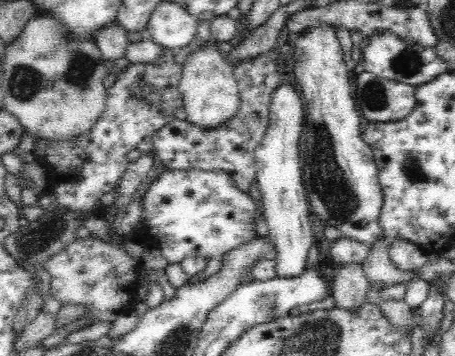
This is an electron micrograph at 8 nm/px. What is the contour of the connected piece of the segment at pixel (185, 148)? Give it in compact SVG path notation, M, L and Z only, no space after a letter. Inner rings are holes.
M269 54L239 58L234 65L234 75L239 87L239 107L227 121L207 129L177 118L159 129L151 140L165 170L220 171L231 178L241 193L248 193L256 183L254 151L267 129L268 103L281 81L277 63Z

